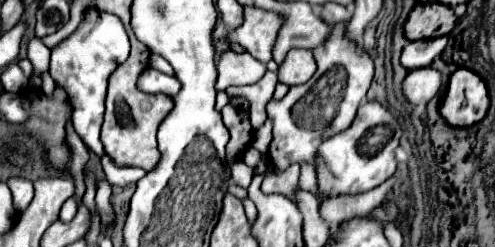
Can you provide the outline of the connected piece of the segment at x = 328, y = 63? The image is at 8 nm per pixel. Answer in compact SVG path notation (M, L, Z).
M342 26L332 28L324 46L314 50L314 58L318 64L316 74L304 86L292 86L282 100L270 100L266 106L268 118L274 122L274 140L268 150L268 158L274 164L276 174L284 172L292 164L308 162L316 166L318 146L352 124L374 76L372 58L358 52L356 44L346 40Z

